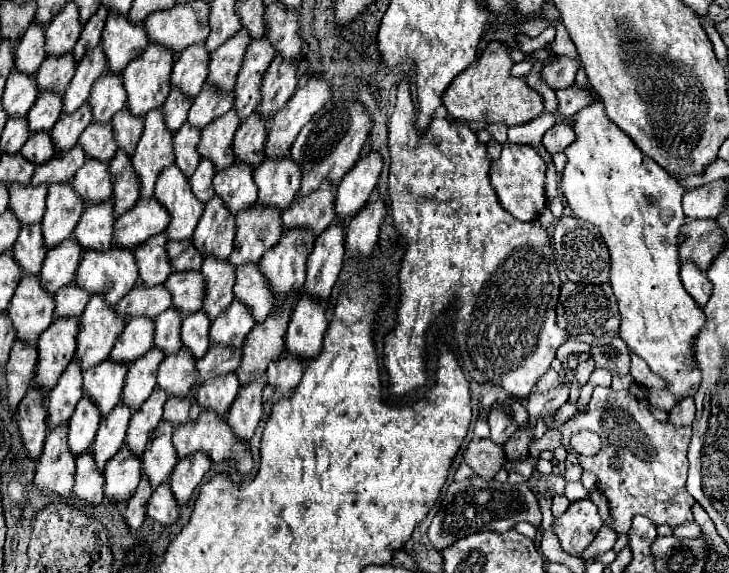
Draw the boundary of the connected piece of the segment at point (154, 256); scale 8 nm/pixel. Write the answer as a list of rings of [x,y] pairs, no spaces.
[[[158,233],[150,237],[150,241],[144,241],[142,245],[138,245],[138,249],[134,249],[138,271],[140,271],[140,281],[146,287],[164,283],[174,271],[170,265],[170,257],[166,253],[166,243],[168,243],[166,233]]]

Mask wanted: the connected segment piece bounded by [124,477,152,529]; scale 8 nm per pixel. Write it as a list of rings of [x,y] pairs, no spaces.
[[[142,477],[140,485],[136,487],[136,491],[130,497],[130,501],[126,505],[126,511],[124,511],[126,523],[130,523],[132,529],[136,529],[144,521],[144,517],[146,517],[146,503],[148,503],[150,495],[152,495],[150,481],[146,481],[146,477]]]

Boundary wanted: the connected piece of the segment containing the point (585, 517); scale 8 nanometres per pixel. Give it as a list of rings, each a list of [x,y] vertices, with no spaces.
[[[590,499],[574,501],[568,511],[554,521],[554,533],[560,545],[570,555],[580,555],[598,535],[602,527],[602,517]]]

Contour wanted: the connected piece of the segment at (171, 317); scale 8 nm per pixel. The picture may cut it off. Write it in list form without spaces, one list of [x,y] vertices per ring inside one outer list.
[[[170,307],[164,313],[160,313],[156,317],[154,345],[164,349],[166,355],[174,353],[174,349],[180,349],[182,347],[180,327],[182,327],[182,313],[176,307]]]

